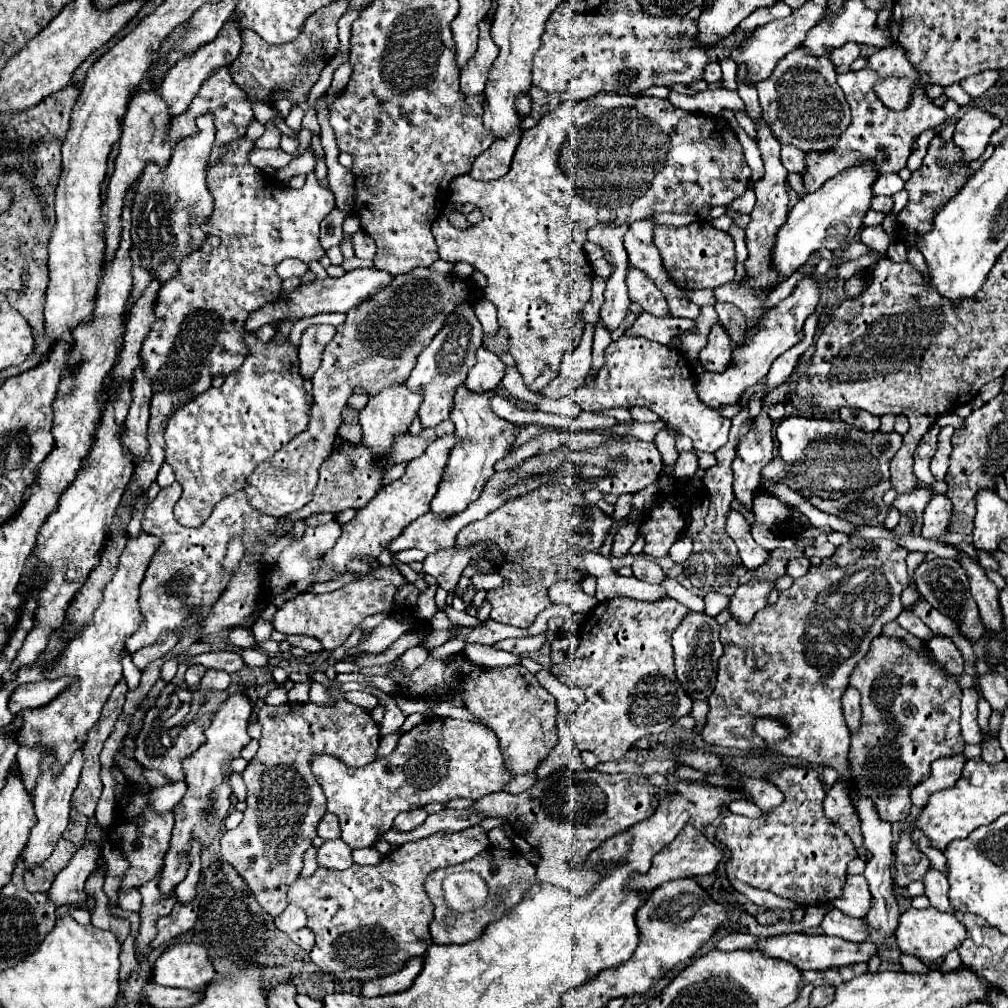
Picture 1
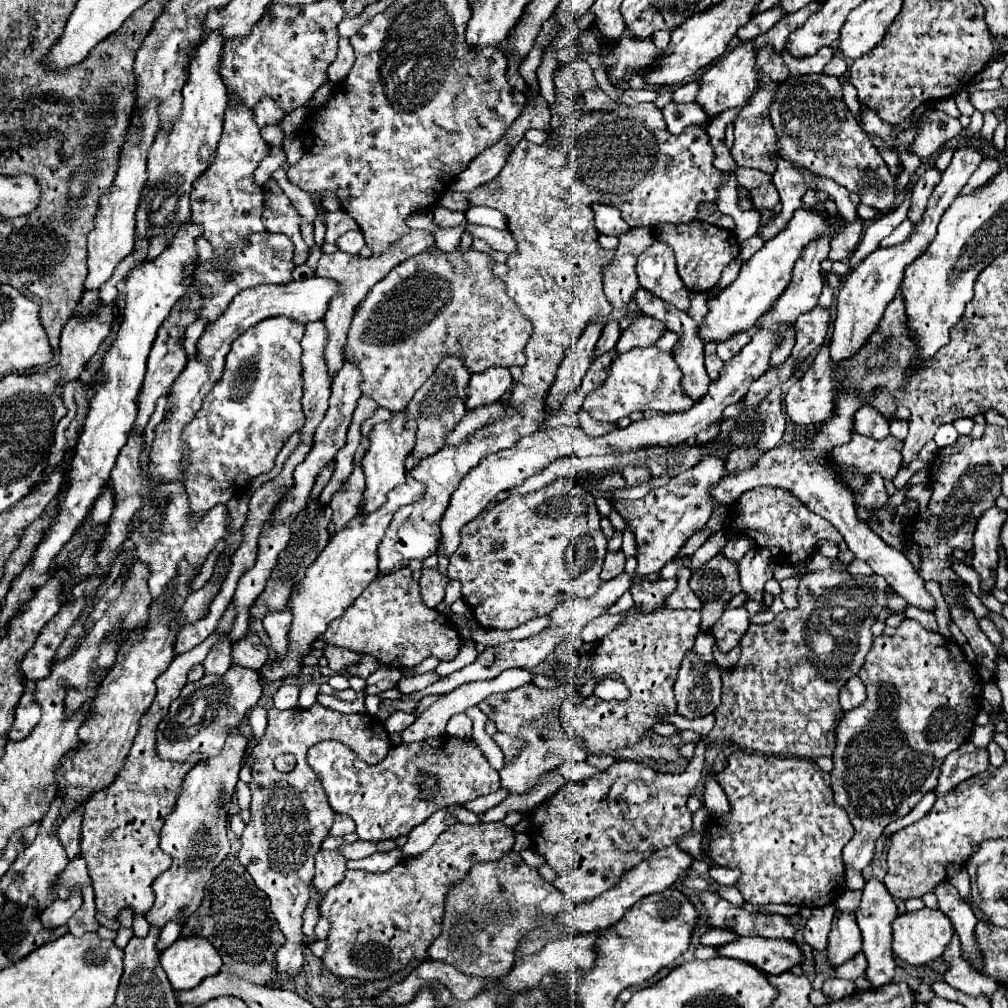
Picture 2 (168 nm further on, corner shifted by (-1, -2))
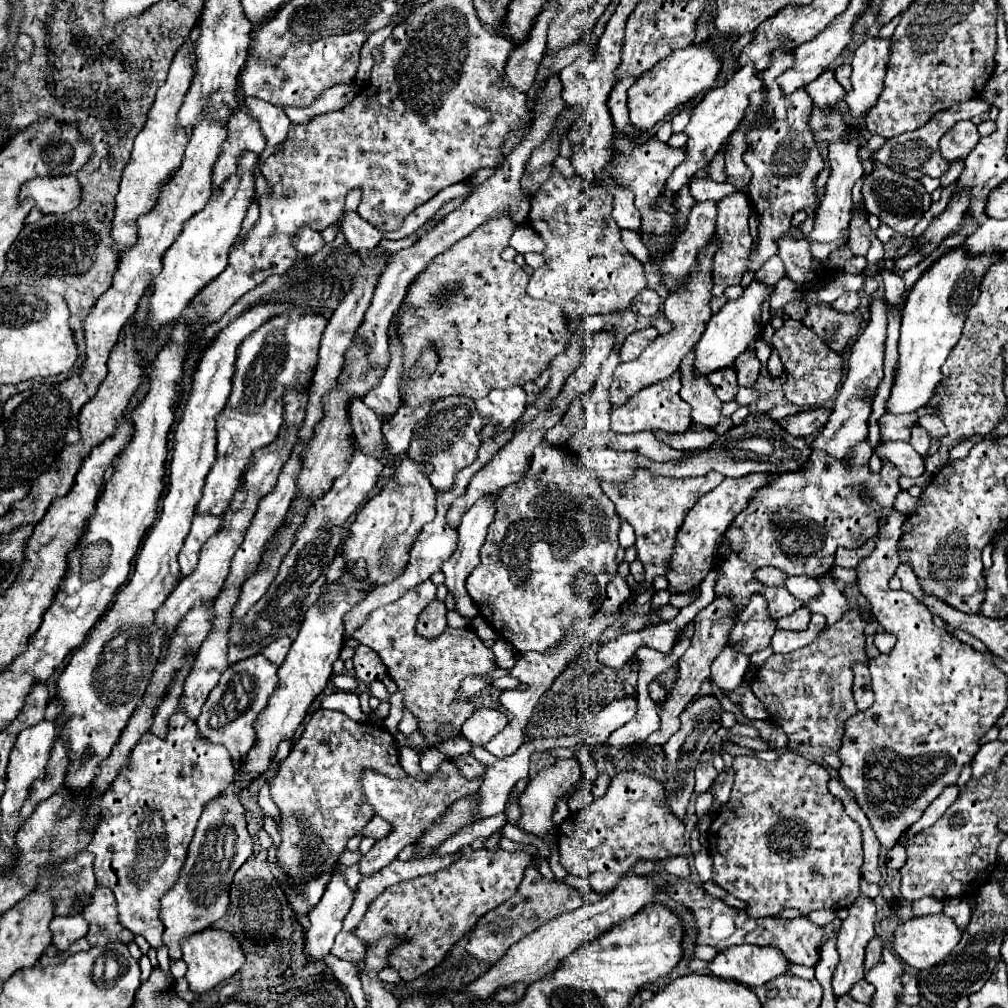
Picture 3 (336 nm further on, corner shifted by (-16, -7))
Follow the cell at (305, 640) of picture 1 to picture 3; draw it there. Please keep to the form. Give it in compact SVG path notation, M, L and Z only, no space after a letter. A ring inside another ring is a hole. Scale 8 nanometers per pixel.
M358 645L356 651L354 651L354 673L356 673L356 679L364 681L364 683L372 683L376 679L384 679L388 675L384 663L380 663L380 657L364 647L364 645Z

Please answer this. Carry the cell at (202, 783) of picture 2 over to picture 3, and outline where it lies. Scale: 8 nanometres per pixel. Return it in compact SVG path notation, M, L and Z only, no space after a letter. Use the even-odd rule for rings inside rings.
M218 795L208 801L202 817L198 821L194 839L188 847L188 857L174 887L162 897L160 919L166 927L164 945L170 949L172 959L180 959L180 939L200 933L212 927L228 907L228 889L234 873L244 865L244 861L252 855L252 839L246 831L244 807L240 805L238 795Z

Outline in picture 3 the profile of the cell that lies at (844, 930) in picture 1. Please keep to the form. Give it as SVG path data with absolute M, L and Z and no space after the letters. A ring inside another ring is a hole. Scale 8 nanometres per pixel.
M860 895L854 901L854 905L848 909L848 917L842 921L842 929L838 933L840 963L838 963L838 967L834 971L834 977L832 977L834 995L846 995L852 989L854 983L864 979L864 951L866 951L866 945L870 943L870 939L876 937L874 921L876 921L876 905L872 903L872 899Z

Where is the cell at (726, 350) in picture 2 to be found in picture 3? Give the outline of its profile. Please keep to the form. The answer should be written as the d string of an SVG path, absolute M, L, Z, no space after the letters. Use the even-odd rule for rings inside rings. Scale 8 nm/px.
M744 351L744 355L740 355L740 359L736 359L734 367L738 371L740 385L752 387L756 383L756 377L760 373L760 361L756 357L756 351Z

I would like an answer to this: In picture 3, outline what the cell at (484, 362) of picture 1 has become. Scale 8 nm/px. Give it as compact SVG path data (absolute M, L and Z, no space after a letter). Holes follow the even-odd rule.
M522 387L492 391L492 395L476 399L476 409L484 417L482 437L492 437L510 427L526 411L526 393Z

